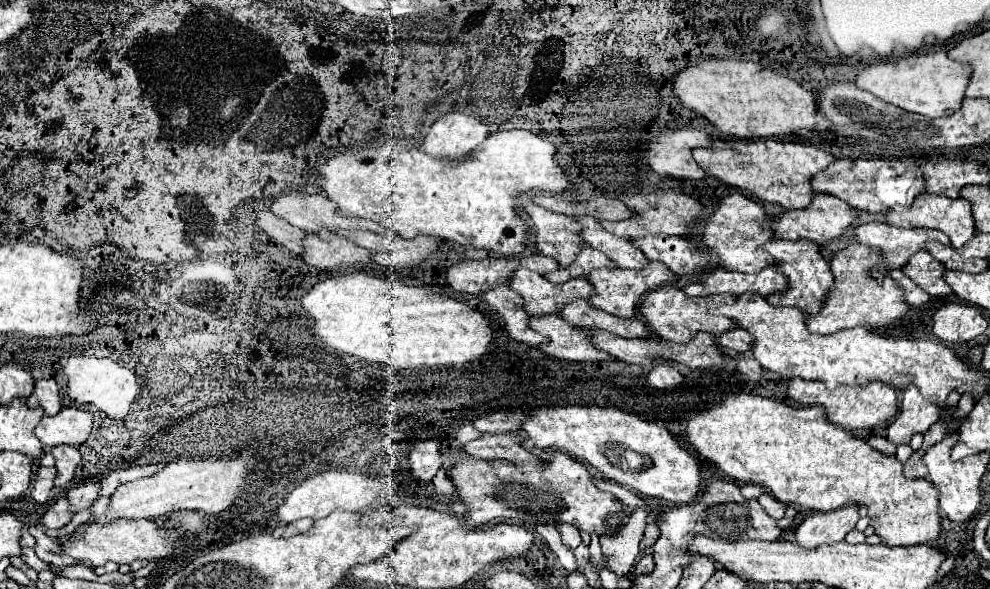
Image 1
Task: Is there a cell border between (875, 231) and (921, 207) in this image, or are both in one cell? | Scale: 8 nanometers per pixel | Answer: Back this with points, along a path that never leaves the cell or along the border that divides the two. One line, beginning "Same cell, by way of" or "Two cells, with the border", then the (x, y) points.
Two cells, with the border (878, 219), (882, 222), (890, 223), (892, 226), (902, 228), (935, 228), (936, 230), (940, 230), (940, 232), (943, 232), (950, 239), (951, 245)

